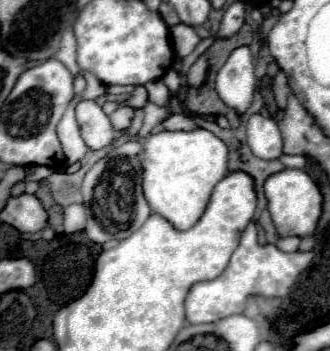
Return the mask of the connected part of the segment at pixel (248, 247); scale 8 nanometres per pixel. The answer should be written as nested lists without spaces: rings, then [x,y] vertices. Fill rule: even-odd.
[[[250,222],[224,274],[210,282],[198,282],[190,288],[186,296],[186,320],[190,324],[206,324],[232,314],[242,314],[250,296],[282,298],[290,292],[290,286],[298,280],[298,276],[310,266],[312,258],[314,252],[282,252],[274,244],[260,244],[256,224]]]

